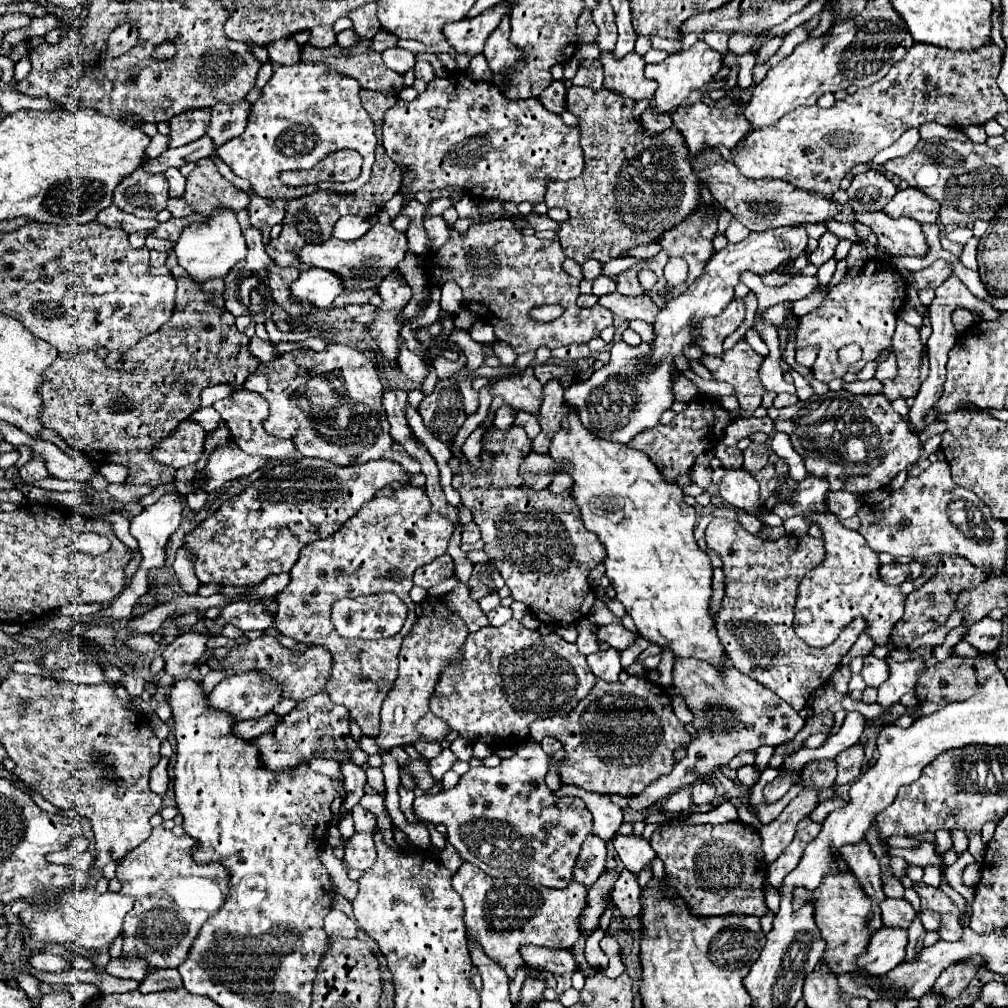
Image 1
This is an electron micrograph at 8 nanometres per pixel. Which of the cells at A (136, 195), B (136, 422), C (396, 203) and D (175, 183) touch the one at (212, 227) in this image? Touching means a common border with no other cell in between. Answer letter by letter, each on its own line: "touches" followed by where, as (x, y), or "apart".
A: apart
B: touches (192, 279)
C: apart
D: apart

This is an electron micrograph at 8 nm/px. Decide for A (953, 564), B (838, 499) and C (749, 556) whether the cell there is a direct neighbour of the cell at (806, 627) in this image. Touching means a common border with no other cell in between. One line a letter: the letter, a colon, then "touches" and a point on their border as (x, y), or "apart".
A: touches (899, 618)
B: touches (834, 514)
C: touches (794, 607)

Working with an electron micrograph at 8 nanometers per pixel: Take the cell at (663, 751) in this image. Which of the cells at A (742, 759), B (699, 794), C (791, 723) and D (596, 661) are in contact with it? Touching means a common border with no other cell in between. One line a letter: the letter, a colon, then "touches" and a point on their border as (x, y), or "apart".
A: apart
B: apart
C: touches (656, 780)
D: touches (606, 680)

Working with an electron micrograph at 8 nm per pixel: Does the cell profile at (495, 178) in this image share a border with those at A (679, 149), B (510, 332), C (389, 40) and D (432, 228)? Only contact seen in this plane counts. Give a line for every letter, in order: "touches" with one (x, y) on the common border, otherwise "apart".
A: touches (571, 178)
B: apart
C: apart
D: apart

